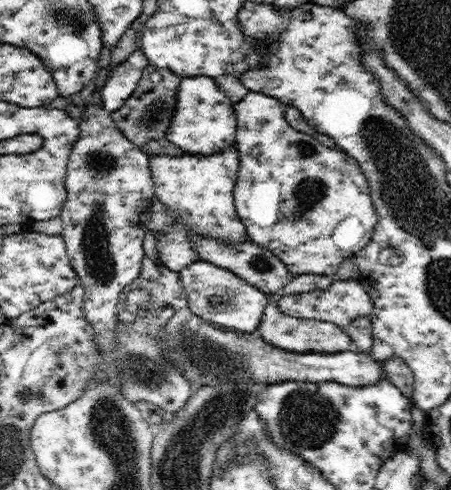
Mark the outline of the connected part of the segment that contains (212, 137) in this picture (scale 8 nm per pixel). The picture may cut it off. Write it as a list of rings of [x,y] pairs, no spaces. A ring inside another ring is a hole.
[[[182,77],[176,96],[176,110],[166,130],[166,139],[193,154],[218,154],[235,144],[237,118],[233,101],[215,82],[214,77]]]

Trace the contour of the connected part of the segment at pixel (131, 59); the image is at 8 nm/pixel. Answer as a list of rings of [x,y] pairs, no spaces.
[[[136,49],[126,60],[111,68],[101,91],[101,105],[104,110],[113,113],[124,106],[126,100],[136,90],[136,86],[142,78],[143,70],[149,63],[148,57],[142,53],[141,49]]]

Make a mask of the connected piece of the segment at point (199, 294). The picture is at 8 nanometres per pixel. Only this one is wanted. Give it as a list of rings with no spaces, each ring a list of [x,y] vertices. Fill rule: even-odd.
[[[202,259],[193,262],[190,266],[185,266],[179,273],[181,285],[186,290],[189,308],[196,316],[227,330],[242,333],[258,330],[268,304],[268,295],[259,287],[248,284],[230,270]]]

